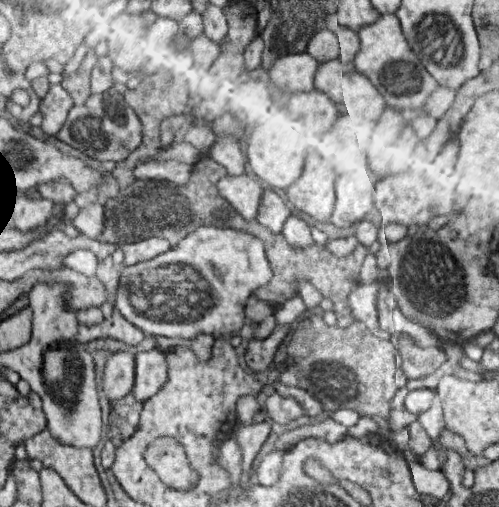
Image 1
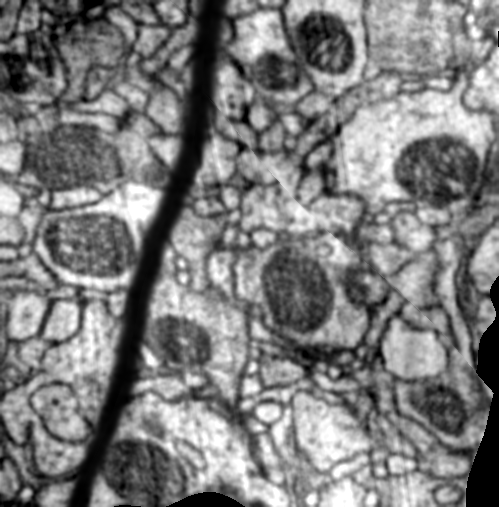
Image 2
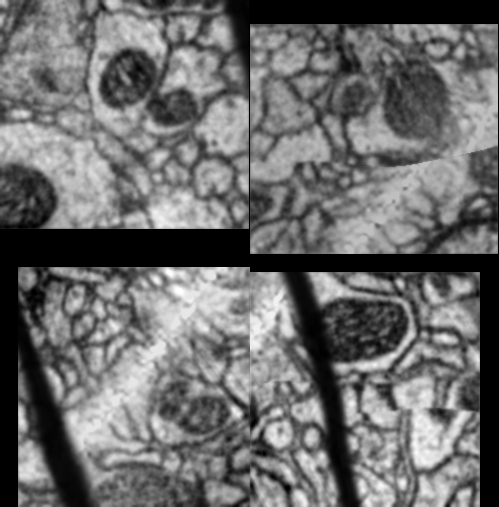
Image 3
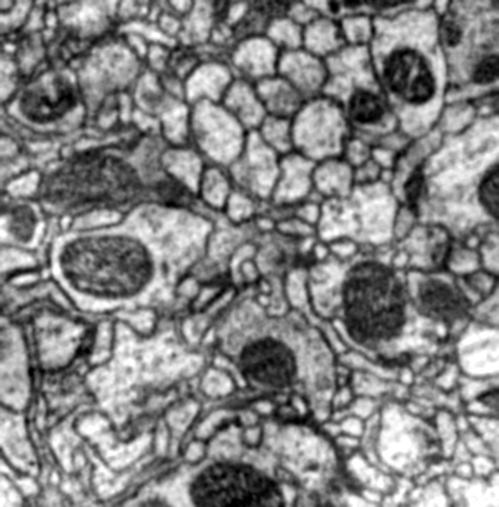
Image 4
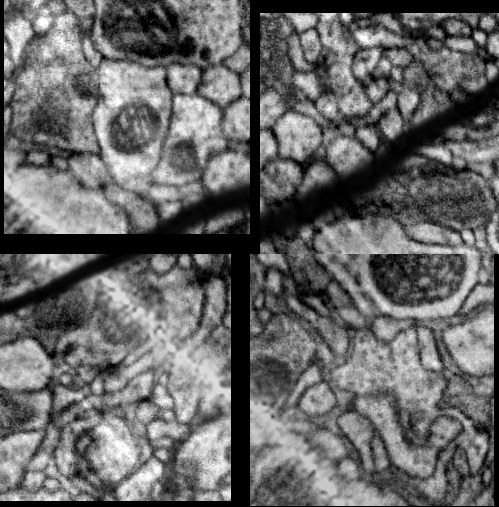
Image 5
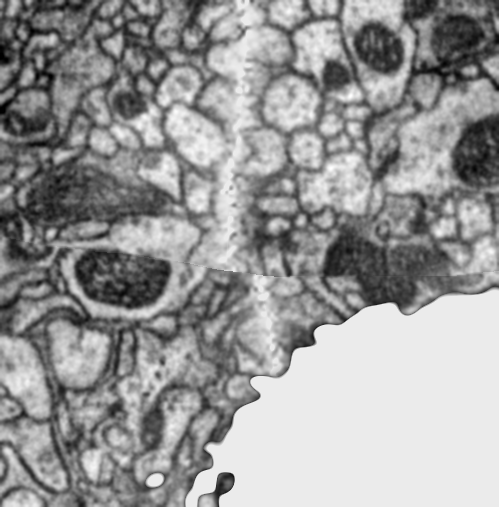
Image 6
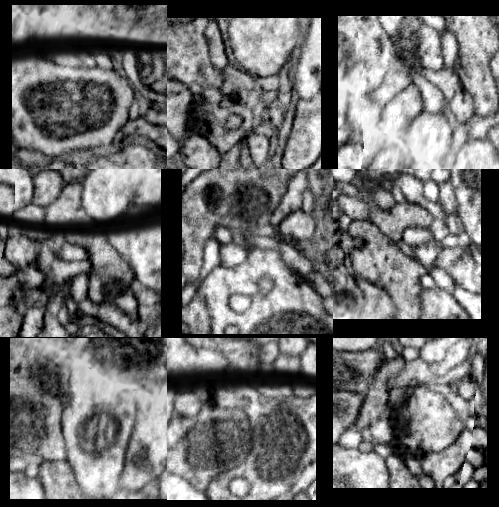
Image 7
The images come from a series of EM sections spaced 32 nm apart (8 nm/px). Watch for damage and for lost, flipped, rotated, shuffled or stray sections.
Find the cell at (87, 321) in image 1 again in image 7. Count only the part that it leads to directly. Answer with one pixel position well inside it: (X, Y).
(162, 118)

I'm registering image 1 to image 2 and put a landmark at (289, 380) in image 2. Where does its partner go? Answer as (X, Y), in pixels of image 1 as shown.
(433, 368)

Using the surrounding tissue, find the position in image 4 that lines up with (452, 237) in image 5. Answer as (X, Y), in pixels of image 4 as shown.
(82, 221)

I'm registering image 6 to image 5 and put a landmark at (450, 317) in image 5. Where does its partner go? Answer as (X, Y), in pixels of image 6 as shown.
(100, 322)

